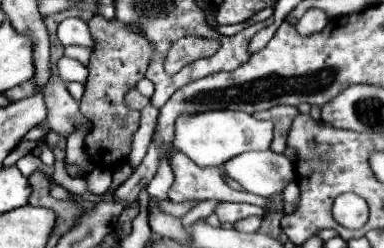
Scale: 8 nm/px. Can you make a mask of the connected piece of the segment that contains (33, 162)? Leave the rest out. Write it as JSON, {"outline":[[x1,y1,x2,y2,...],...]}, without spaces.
{"outline":[[29,153,25,157,19,159,16,166,26,177,29,177,35,172,35,170,43,171,50,177,53,175,53,167,45,165,39,158,32,155,32,153]]}

